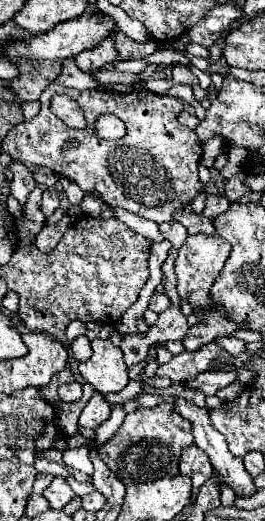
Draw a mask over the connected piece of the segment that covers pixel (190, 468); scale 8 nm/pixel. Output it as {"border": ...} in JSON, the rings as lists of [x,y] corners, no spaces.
{"border":[[[191,445],[189,449],[185,449],[185,455],[181,455],[179,471],[183,475],[191,477],[191,481],[193,481],[191,501],[195,501],[199,487],[213,475],[213,465],[209,465],[209,457],[205,457],[205,453],[201,453],[201,449]]]}

